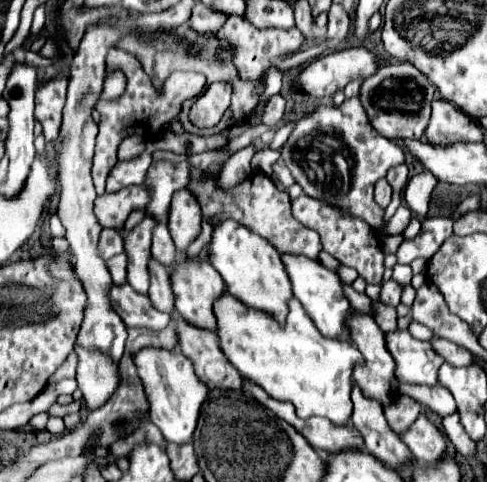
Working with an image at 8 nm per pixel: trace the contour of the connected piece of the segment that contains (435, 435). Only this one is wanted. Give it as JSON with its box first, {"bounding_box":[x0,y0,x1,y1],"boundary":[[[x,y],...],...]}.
{"bounding_box":[401,415,445,463],"boundary":[[[419,415],[407,431],[401,433],[403,443],[409,447],[413,457],[421,463],[433,463],[445,453],[445,435],[425,417]]]}

